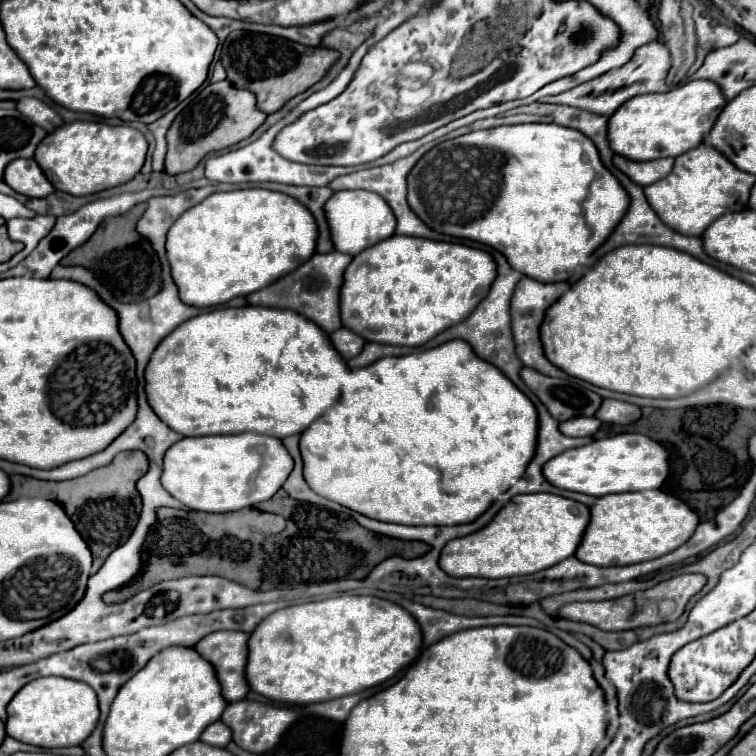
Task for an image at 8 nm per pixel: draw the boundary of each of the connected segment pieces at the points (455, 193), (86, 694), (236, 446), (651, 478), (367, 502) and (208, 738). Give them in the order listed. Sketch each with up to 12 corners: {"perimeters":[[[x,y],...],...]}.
{"perimeters":[[[559,124],[437,144],[407,176],[431,230],[567,282],[627,212]],[[37,678],[7,706],[7,736],[79,746],[99,720],[91,686]],[[263,434],[181,438],[163,488],[191,510],[269,500],[293,460]],[[617,434],[553,456],[543,476],[589,496],[661,488],[669,454]],[[463,340],[349,368],[301,432],[315,494],[473,522],[537,412]],[[213,722],[199,740],[209,746],[225,748],[231,730],[223,722]]]}

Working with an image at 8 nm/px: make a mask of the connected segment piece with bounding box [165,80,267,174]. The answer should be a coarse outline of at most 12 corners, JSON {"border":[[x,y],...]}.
{"border":[[207,84],[167,132],[165,172],[249,138],[267,118],[249,90]]}

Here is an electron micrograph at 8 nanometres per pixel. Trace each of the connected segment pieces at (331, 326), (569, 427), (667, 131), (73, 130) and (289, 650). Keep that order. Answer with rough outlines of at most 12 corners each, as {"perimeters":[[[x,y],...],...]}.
{"perimeters":[[[313,254],[247,296],[299,312],[331,334],[351,256]],[[571,418],[559,424],[565,436],[593,436],[597,418]],[[691,80],[609,118],[611,150],[675,158],[705,140],[719,88]],[[71,122],[43,138],[49,182],[89,196],[129,182],[147,156],[131,126]],[[335,596],[265,616],[249,690],[307,706],[419,656],[397,604]]]}

